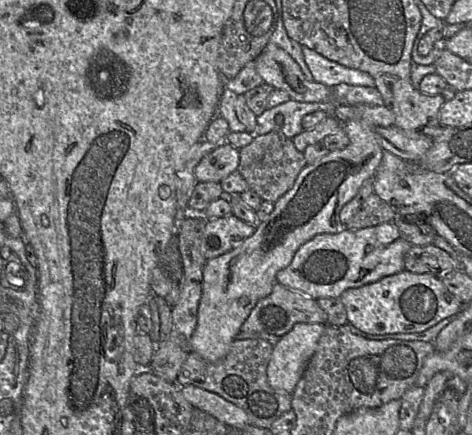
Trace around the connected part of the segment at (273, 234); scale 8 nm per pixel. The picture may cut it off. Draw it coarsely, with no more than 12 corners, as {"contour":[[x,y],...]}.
{"contour":[[386,106],[307,164],[240,246],[203,268],[192,352],[226,356],[276,274],[372,180]]}

